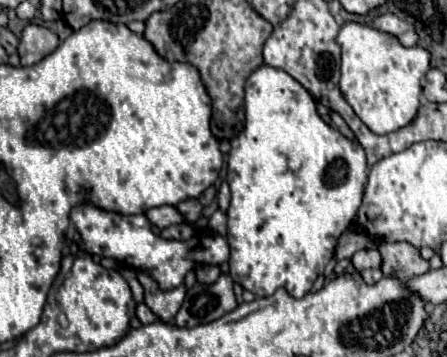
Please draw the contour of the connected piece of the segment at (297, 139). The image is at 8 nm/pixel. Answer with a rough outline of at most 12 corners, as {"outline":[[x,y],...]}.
{"outline":[[288,72],[246,80],[230,276],[312,288],[354,220],[364,148]]}

